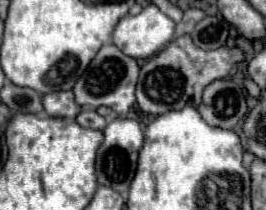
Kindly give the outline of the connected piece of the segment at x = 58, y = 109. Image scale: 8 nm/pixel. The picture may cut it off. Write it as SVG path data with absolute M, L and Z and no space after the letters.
M54 91L42 97L44 111L50 117L64 117L64 119L74 119L80 107L74 103L72 91Z

